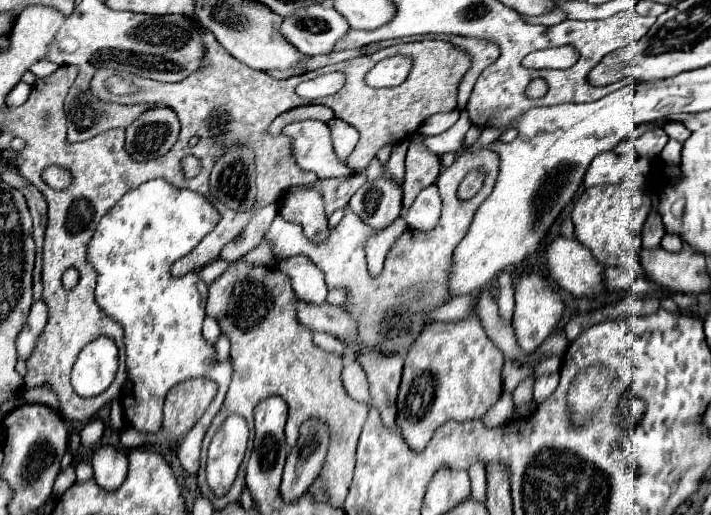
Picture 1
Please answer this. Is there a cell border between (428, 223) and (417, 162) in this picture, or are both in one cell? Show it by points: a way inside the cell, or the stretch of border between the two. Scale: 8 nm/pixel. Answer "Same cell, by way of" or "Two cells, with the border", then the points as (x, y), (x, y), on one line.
Two cells, with the border (403, 210), (407, 211), (408, 207), (412, 206), (415, 198), (423, 188), (436, 183)

